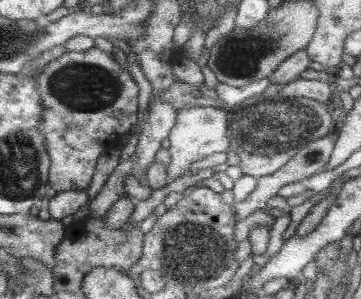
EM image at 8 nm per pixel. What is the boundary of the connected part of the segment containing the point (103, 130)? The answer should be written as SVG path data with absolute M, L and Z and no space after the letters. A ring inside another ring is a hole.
M93 48L86 52L64 53L47 64L38 78L38 91L45 105L41 134L45 134L52 158L50 184L57 192L85 190L93 182L97 160L101 158L101 154L109 146L117 146L124 135L134 130L139 114L139 86L133 80L131 72L125 70L115 60L115 56Z

